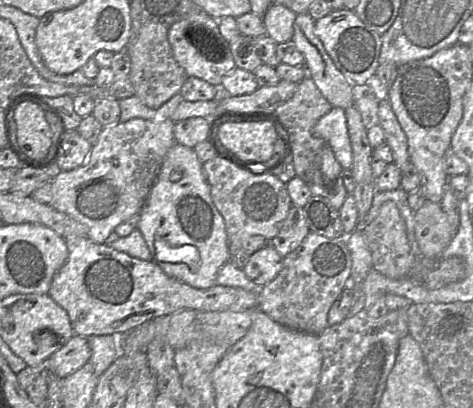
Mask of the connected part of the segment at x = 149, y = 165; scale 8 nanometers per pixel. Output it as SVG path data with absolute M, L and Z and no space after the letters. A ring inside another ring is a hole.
M133 118L126 122L103 127L90 154L81 166L69 171L56 171L55 169L51 180L52 201L49 205L87 226L87 237L90 240L105 243L109 234L119 224L132 215L139 215L158 177L165 155L176 143L174 124L171 119L154 122Z

